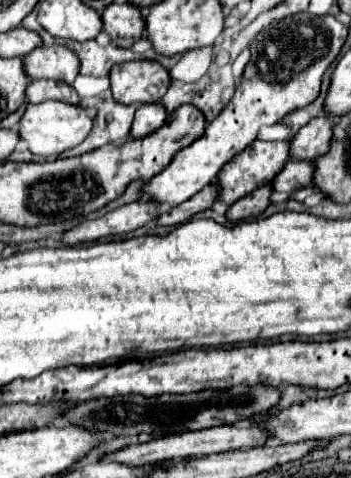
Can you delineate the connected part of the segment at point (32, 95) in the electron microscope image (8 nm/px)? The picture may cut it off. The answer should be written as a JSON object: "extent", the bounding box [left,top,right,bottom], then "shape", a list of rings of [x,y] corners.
{"extent":[25,80,75,104],"shape":[[[37,80],[31,82],[29,88],[25,90],[25,96],[29,104],[39,104],[45,100],[61,100],[61,102],[71,102],[75,90],[65,84],[65,82],[53,82],[53,80]]]}

